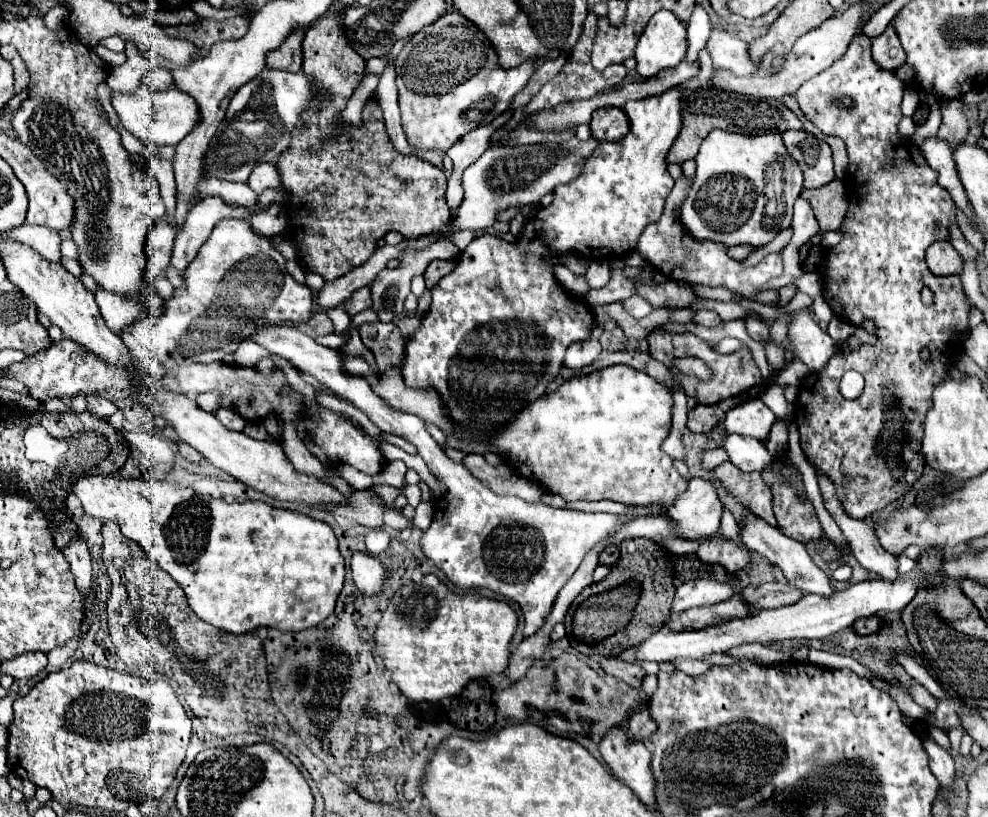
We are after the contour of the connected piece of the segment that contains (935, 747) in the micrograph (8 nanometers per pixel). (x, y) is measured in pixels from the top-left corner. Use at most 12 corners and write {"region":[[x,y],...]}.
{"region":[[930,736],[922,738],[932,774],[942,788],[956,778],[952,756]]}

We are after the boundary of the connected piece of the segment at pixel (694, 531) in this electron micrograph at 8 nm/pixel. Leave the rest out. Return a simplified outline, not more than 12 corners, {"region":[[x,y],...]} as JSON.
{"region":[[692,478],[666,510],[680,538],[718,532],[722,510],[712,482]]}

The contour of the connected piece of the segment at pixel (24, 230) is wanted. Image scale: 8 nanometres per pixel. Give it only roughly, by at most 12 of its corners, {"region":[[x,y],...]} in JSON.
{"region":[[22,224],[10,234],[50,260],[60,260],[60,234]]}

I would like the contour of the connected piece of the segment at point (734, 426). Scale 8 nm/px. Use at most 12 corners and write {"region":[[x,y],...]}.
{"region":[[760,398],[724,418],[728,434],[768,436],[774,412]]}

